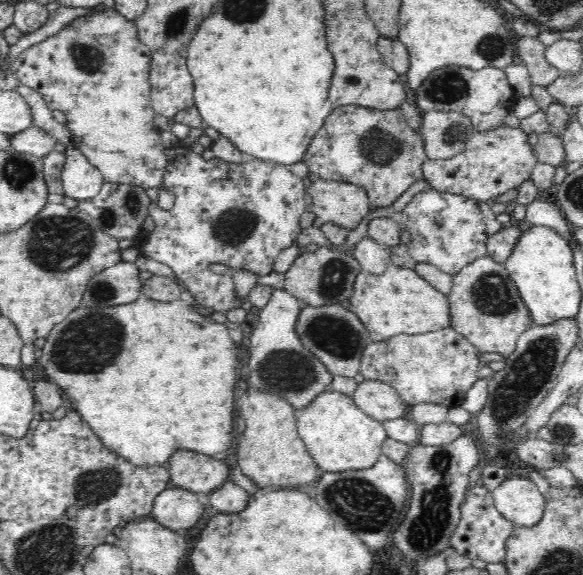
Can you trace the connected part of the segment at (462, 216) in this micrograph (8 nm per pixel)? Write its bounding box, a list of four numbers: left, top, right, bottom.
[399,188,504,274]

